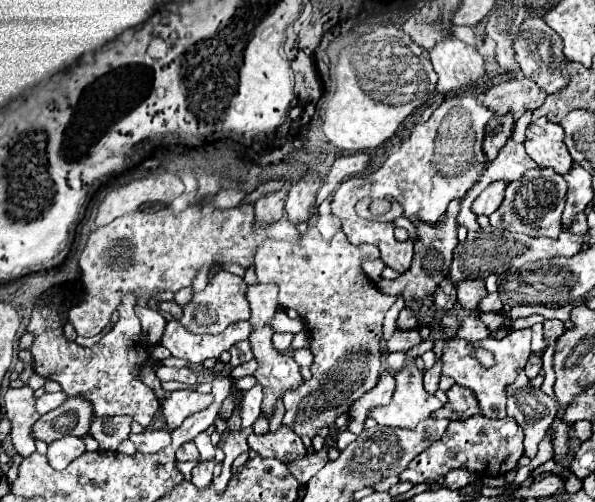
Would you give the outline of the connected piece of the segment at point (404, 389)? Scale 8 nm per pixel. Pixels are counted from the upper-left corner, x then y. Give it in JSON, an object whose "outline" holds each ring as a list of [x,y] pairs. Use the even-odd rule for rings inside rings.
{"outline":[[[409,362],[403,370],[399,370],[395,374],[395,380],[397,386],[391,402],[387,406],[371,410],[369,414],[373,420],[377,420],[377,424],[411,430],[421,420],[429,418],[431,412],[443,406],[443,402],[425,392],[423,372],[419,372],[415,362]]]}

